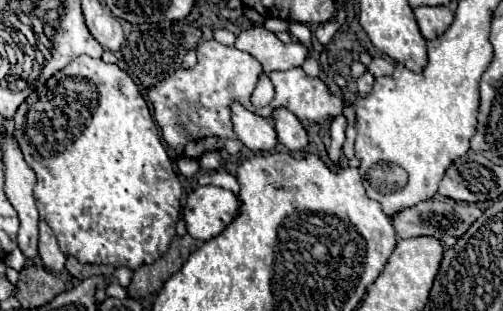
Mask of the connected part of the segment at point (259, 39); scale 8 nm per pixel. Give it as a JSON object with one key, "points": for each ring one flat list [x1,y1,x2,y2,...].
{"points":[[254,26,244,30,236,38,236,48,250,52,266,72,274,70,290,70,304,64,308,56,308,48,300,42,284,44,276,38,274,32,264,26]]}

